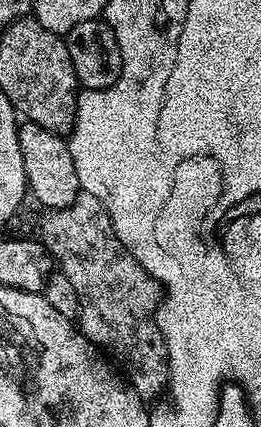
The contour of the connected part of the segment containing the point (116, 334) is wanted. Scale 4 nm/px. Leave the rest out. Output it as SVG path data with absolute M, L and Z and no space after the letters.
M80 193L65 209L48 210L43 219L43 228L37 232L38 238L47 249L47 254L57 264L58 270L69 279L79 298L77 326L83 336L106 353L121 368L131 388L144 401L158 400L159 394L169 387L167 373L167 346L155 324L155 312L161 302L161 285L138 261L121 245L121 241L111 228L107 210L97 201L97 197Z

